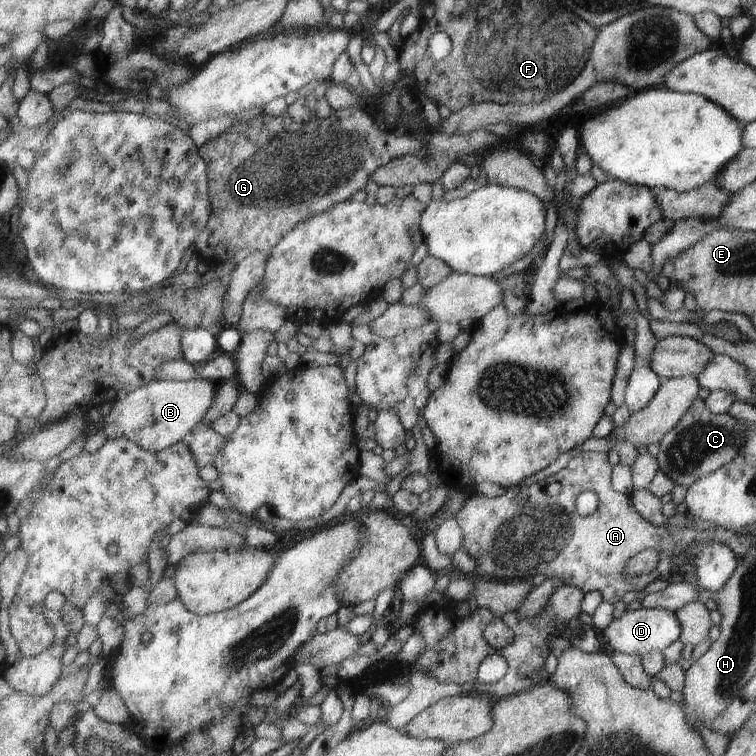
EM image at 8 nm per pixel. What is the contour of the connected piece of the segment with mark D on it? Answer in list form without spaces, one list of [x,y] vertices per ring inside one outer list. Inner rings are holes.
[[[661,608],[628,611],[622,618],[615,619],[609,629],[603,631],[604,639],[616,653],[645,655],[652,651],[663,651],[676,642],[681,635],[680,622],[673,611]]]

